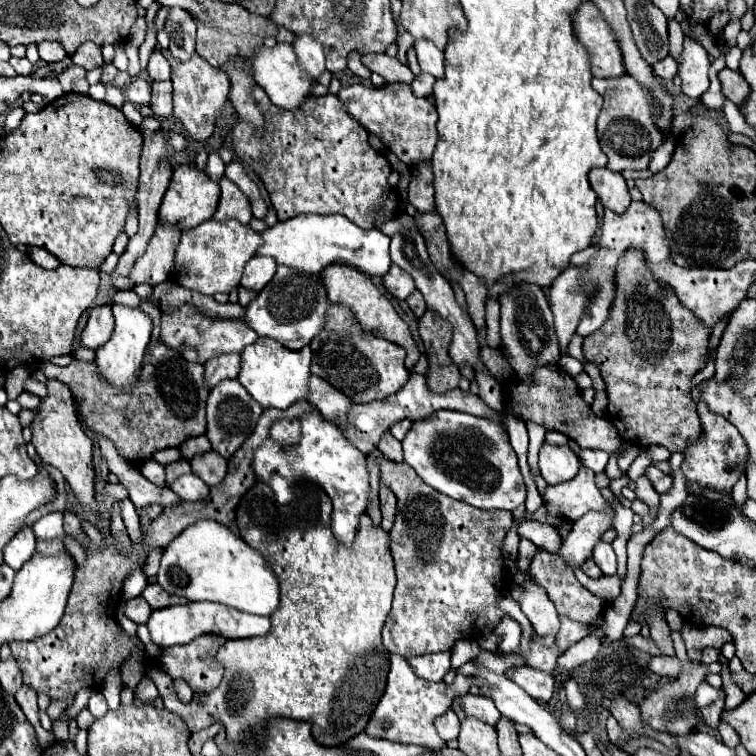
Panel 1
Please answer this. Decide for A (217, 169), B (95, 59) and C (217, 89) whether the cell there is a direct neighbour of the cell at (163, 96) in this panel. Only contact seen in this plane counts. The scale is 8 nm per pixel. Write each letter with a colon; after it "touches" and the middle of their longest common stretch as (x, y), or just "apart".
A: apart
B: apart
C: touches (171, 96)

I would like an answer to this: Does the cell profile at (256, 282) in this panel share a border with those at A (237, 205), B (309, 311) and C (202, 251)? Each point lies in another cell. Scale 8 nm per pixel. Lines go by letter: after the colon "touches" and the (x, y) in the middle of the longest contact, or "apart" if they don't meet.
A: apart
B: touches (270, 279)
C: touches (244, 267)

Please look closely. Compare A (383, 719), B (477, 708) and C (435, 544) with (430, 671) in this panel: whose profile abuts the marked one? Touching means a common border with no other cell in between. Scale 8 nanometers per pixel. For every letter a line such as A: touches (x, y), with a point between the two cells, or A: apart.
A: touches (418, 674)
B: apart
C: touches (429, 653)

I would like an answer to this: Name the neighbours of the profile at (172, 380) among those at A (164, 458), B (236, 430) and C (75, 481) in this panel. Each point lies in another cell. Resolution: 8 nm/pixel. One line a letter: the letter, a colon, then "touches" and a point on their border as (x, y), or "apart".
A: touches (163, 449)
B: touches (205, 411)
C: touches (73, 399)

